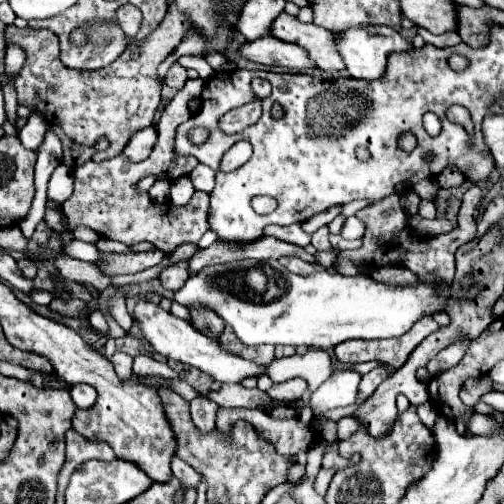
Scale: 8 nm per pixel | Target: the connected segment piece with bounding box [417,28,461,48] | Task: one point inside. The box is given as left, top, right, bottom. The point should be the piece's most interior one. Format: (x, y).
(452, 38)

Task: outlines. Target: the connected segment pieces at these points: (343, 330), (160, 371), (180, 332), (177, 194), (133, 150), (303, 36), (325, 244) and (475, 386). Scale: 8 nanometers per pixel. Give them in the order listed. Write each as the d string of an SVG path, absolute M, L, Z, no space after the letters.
M243 260L205 266L197 274L189 276L185 286L175 292L175 300L187 308L205 306L207 310L213 310L247 346L283 344L329 350L339 342L353 338L373 340L401 336L423 314L431 316L437 310L445 310L445 304L451 296L451 292L441 294L439 290L425 286L421 280L417 288L399 288L375 282L367 276L331 276L327 270L315 276L299 276L285 270L277 262L269 262L269 266L277 272L277 280L259 292L247 282L251 264L261 262Z
M137 356L133 360L133 372L137 376L161 376L165 379L180 379L179 375L166 363L157 362L151 356Z
M137 300L133 314L135 314L135 322L139 324L143 338L155 348L155 352L159 352L165 358L171 358L171 360L177 360L183 364L191 364L191 366L207 372L211 378L215 378L219 382L227 382L227 384L237 384L243 378L265 374L265 368L255 366L253 362L247 362L235 354L221 350L219 340L213 340L213 338L197 332L191 326L191 322L173 316L171 312L163 310L159 304L153 304L149 300Z
M181 176L181 178L177 178L177 180L171 182L169 200L175 206L185 206L189 202L189 198L193 196L193 192L195 192L195 188L193 188L191 180L187 176Z
M149 126L149 128L133 134L133 138L131 138L131 142L125 146L123 154L125 154L129 160L133 160L133 162L141 162L141 160L145 160L145 158L149 156L155 140L157 140L155 128Z
M287 12L279 14L273 20L271 34L283 42L293 42L307 50L309 58L313 58L315 66L321 70L343 70L345 64L341 56L335 50L335 38L331 30L325 30L321 26L303 24L295 16L289 16Z
M323 226L323 228L319 228L315 234L313 234L313 238L311 238L311 244L317 248L317 250L333 250L333 246L329 244L329 238L327 238L327 226Z
M481 376L481 378L473 378L473 380L467 380L461 388L461 400L467 404L467 406L475 406L477 402L481 402L483 394L487 392L493 392L493 380L489 376Z

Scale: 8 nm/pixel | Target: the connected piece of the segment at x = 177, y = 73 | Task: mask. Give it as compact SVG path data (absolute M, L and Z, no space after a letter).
M175 62L175 64L171 64L171 68L167 70L167 76L165 76L163 84L179 90L179 88L185 84L185 80L187 80L187 72L185 72L185 68L183 68L181 64Z

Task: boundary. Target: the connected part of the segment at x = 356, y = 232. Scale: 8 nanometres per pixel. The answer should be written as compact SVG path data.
M351 216L351 218L345 220L339 236L343 236L345 240L355 240L355 238L361 238L361 236L363 236L363 232L365 232L363 228L365 228L365 226L361 224L361 220L357 220L355 216Z

